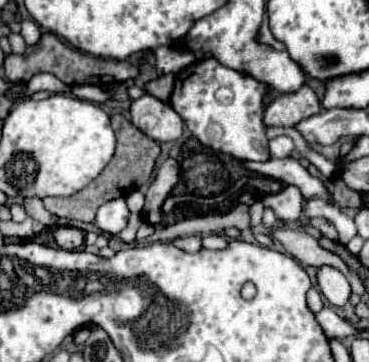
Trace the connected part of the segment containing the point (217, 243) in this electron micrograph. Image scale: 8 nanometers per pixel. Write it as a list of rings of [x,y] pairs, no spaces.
[[[211,233],[211,235],[201,237],[201,243],[207,249],[223,249],[223,245],[227,245],[227,237],[221,237],[217,233]]]

